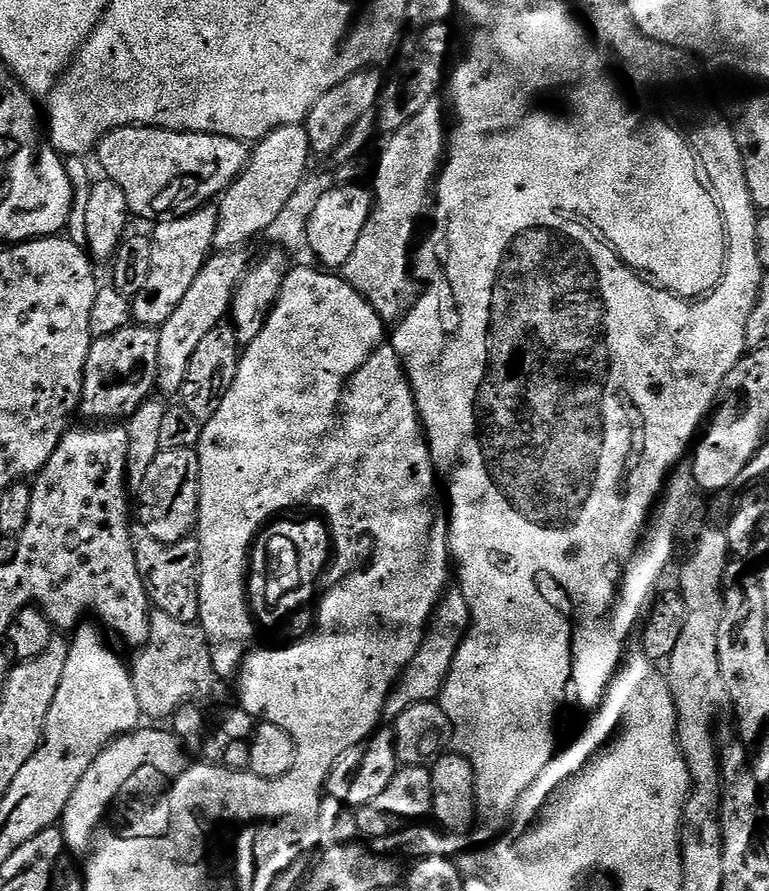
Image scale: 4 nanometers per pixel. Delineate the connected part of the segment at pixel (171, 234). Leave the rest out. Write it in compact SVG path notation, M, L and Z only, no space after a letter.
M209 202L185 216L159 221L153 227L156 229L151 229L154 266L150 270L146 287L131 297L135 323L142 324L145 328L159 329L170 318L170 314L178 310L178 302L186 298L186 290L190 290L194 278L198 278L198 270L202 270L213 251L214 230L218 224L216 210L217 205Z

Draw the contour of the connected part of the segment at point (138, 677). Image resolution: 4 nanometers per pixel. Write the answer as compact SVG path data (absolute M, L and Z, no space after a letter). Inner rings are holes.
M153 611L148 618L148 639L135 649L136 657L130 660L130 671L134 684L134 695L138 697L141 717L167 721L181 705L195 701L214 681L212 651L208 639L199 623L183 624L170 614Z

